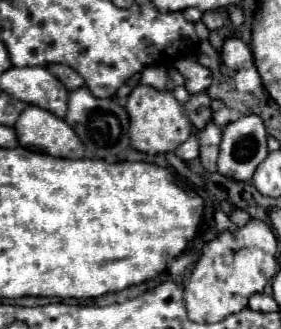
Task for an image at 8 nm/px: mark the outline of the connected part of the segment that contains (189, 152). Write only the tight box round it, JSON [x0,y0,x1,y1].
[175,132,199,160]

